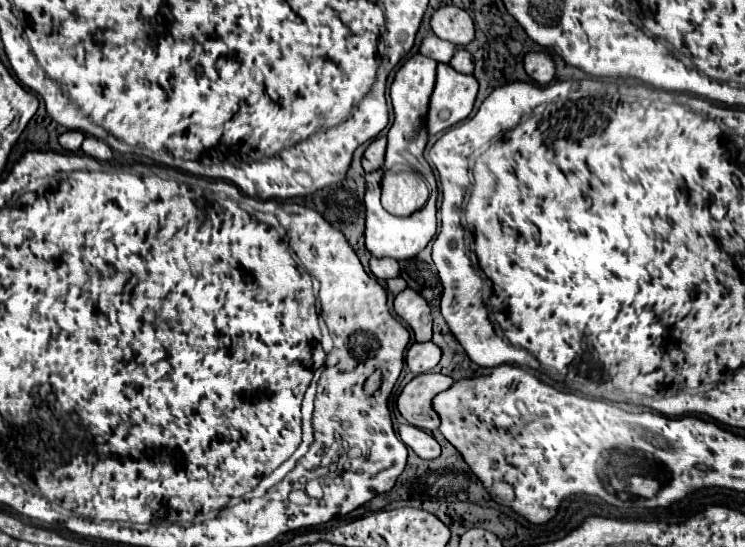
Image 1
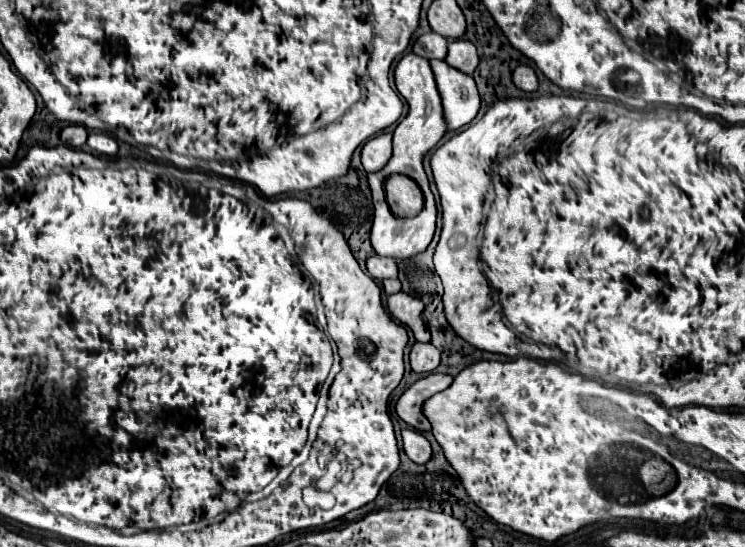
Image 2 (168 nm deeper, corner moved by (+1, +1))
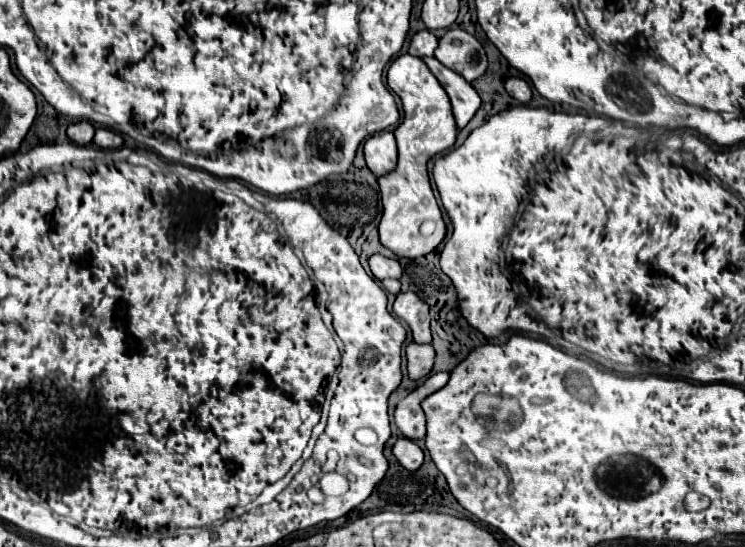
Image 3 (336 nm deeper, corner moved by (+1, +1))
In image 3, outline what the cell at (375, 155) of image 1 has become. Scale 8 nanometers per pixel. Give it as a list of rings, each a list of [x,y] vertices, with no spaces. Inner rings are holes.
[[[391,130],[369,136],[365,140],[363,152],[365,152],[367,168],[375,176],[383,176],[383,174],[391,172],[397,164],[397,146],[395,146],[395,136]]]

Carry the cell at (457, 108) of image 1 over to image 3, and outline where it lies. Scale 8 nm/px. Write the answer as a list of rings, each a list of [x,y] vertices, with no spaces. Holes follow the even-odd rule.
[[[425,58],[423,60],[429,70],[435,74],[435,78],[439,80],[439,84],[445,88],[451,106],[453,106],[453,116],[457,122],[457,128],[465,128],[467,122],[475,116],[475,112],[481,106],[481,98],[477,94],[477,90],[465,82],[465,78],[461,78],[461,74],[445,68],[441,62],[437,62],[435,58]]]

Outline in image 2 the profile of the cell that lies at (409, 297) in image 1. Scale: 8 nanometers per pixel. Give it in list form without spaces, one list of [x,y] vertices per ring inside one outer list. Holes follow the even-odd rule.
[[[397,292],[387,298],[387,308],[401,324],[409,326],[417,342],[429,342],[429,330],[423,322],[423,302],[411,294]]]

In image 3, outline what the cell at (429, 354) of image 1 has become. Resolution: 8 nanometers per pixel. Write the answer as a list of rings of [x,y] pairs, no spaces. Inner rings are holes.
[[[411,342],[407,346],[407,372],[411,380],[421,380],[427,376],[435,362],[435,350],[431,344]]]

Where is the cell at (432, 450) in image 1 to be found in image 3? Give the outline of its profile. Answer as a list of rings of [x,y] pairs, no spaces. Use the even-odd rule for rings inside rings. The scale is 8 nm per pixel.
[[[399,438],[393,446],[393,454],[401,462],[401,466],[411,472],[415,472],[423,464],[423,450],[409,438]]]

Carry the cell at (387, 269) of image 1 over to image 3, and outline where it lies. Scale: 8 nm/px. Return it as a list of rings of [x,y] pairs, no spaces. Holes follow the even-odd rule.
[[[373,254],[369,258],[369,268],[377,280],[385,278],[401,278],[401,266],[397,258],[387,258],[381,254]]]

